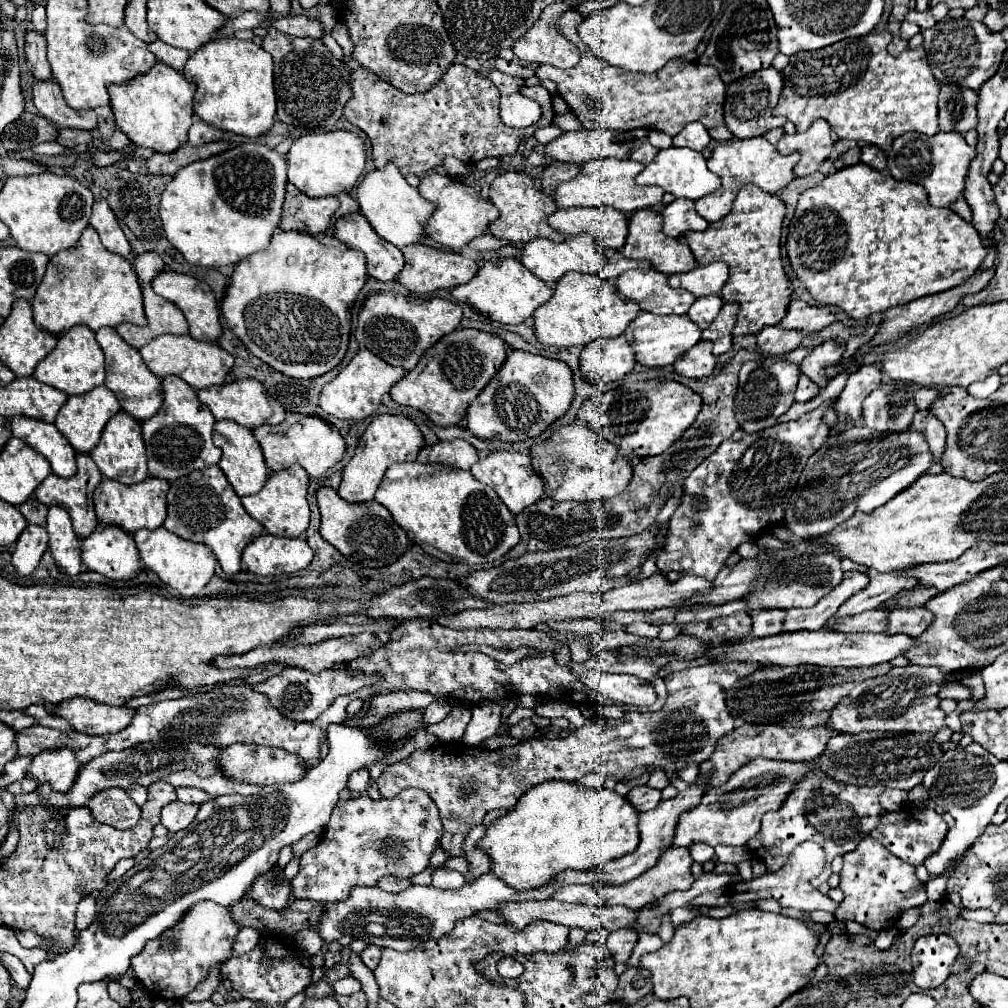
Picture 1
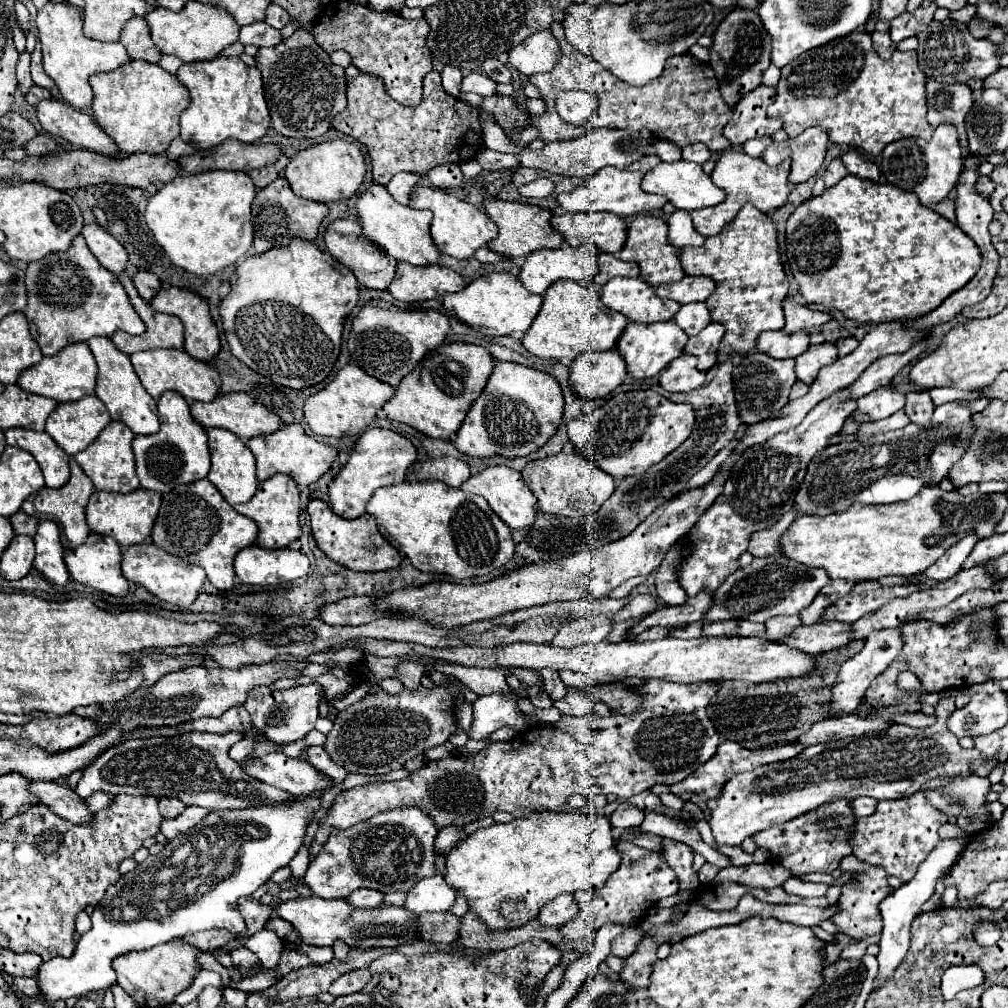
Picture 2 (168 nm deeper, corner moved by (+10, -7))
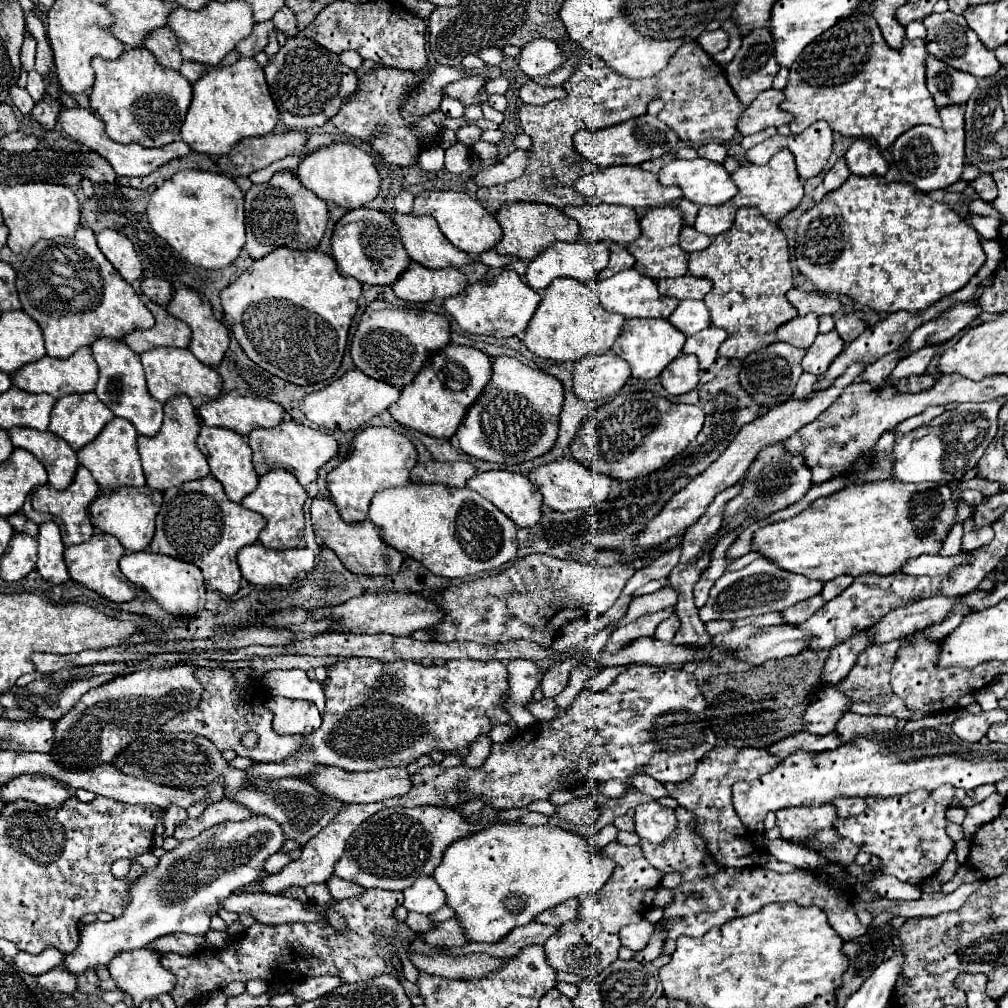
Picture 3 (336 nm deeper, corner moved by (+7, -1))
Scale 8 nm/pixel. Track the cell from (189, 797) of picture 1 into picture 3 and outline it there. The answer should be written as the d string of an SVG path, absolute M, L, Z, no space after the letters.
M172 805L168 809L164 809L164 827L166 827L166 835L170 835L174 831L174 827L178 823L182 823L186 819L186 809Z

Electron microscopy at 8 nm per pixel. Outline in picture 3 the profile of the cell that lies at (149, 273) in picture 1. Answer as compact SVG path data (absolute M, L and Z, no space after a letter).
M156 275L144 277L140 289L148 299L152 299L158 305L166 305L170 301L170 297L172 297L172 285L168 281L156 277Z

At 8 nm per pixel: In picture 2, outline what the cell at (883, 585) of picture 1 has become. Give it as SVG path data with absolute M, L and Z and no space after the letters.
M973 533L969 537L963 537L961 541L957 541L957 545L953 545L953 549L949 549L949 553L945 553L945 557L937 559L937 565L931 565L923 573L931 579L937 579L937 581L945 581L945 579L955 577L961 571L965 557L971 553L971 549L977 541L979 541L979 537L973 537Z

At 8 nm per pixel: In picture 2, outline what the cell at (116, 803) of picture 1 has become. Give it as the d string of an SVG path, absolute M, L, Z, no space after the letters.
M31 781L29 791L39 799L39 803L47 805L57 817L67 819L69 823L81 825L93 819L93 813L87 809L87 805L69 787L63 787L55 781Z

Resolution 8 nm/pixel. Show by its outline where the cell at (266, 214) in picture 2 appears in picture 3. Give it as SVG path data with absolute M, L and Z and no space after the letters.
M278 171L268 183L252 185L246 191L246 251L260 259L278 247L316 249L328 223L328 205L304 189L292 171Z

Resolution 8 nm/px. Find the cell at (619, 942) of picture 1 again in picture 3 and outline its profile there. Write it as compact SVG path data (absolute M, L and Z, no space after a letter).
M642 919L640 923L636 925L626 925L622 931L620 931L620 941L624 947L632 949L632 951L640 951L644 949L644 945L648 943L650 935L654 931L654 925L648 923L646 919Z

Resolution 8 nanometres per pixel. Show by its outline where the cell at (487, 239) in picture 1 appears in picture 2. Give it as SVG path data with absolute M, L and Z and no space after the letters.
M483 247L483 249L479 249L477 253L475 253L475 259L479 261L479 263L499 263L503 257L499 255L499 253L493 253L491 249L487 249L487 247Z

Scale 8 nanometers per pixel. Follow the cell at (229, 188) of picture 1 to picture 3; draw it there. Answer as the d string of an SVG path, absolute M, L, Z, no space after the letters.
M178 171L152 193L146 215L156 235L202 269L222 269L234 263L246 243L244 193L234 179L212 171Z

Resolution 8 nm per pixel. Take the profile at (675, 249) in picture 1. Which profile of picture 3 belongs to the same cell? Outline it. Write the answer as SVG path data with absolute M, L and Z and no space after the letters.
M656 207L650 209L640 219L640 237L628 245L628 251L634 255L636 265L634 269L648 275L650 279L668 279L668 277L682 277L688 273L688 255L678 247L680 229L684 227L682 213L676 207Z

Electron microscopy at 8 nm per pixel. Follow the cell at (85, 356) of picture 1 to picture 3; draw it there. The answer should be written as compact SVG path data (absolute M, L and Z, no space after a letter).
M86 345L86 347L80 347L76 353L72 353L68 359L56 359L56 357L44 355L40 361L24 365L10 377L16 387L20 387L28 393L48 393L48 395L60 399L60 397L72 395L72 393L94 391L96 379L98 379L98 367L96 367L96 361L92 359L92 349Z

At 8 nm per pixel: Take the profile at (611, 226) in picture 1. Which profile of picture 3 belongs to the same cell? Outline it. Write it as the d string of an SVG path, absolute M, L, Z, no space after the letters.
M580 205L566 207L564 215L572 217L580 225L580 235L586 241L606 241L628 245L640 237L636 211L622 205Z

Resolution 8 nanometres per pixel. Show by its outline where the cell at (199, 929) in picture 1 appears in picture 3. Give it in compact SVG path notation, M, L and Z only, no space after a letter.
M142 947L118 953L108 965L112 979L120 989L132 995L134 1005L138 1007L144 999L170 993L176 985L172 973L160 965L160 957L158 951Z

